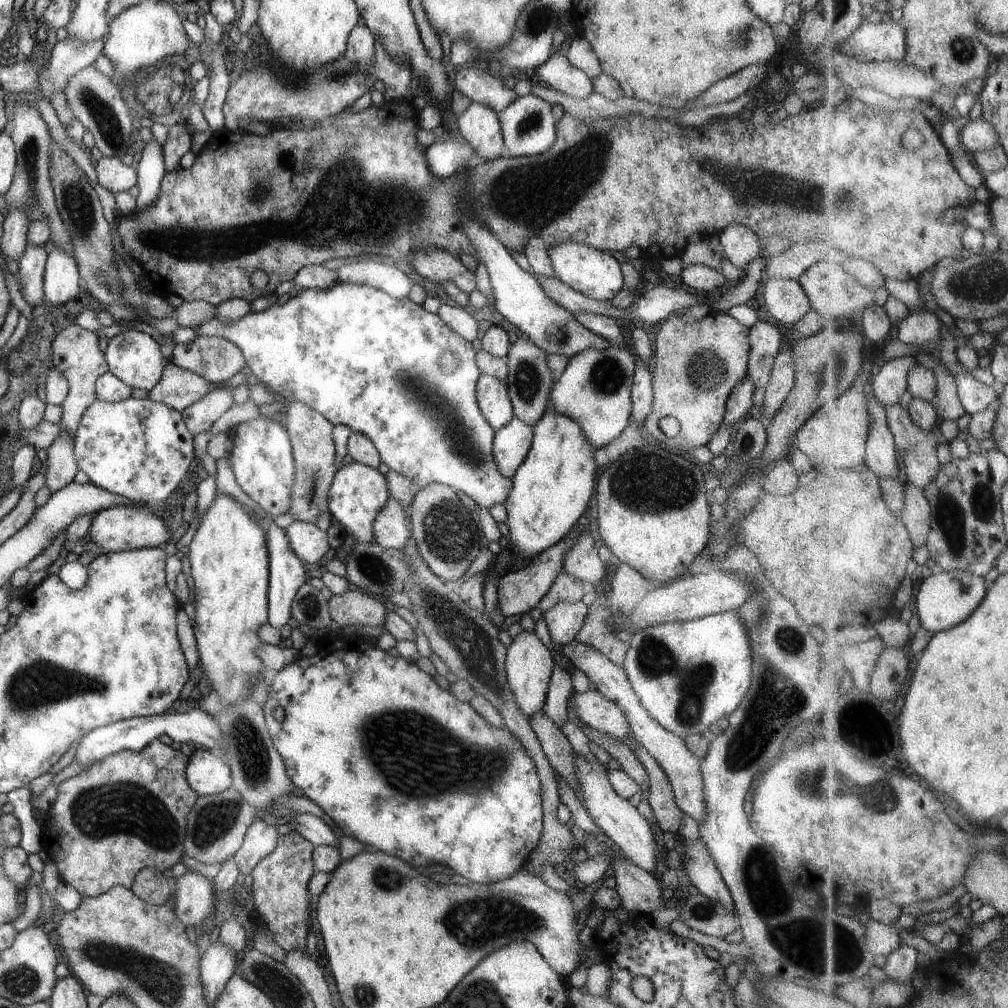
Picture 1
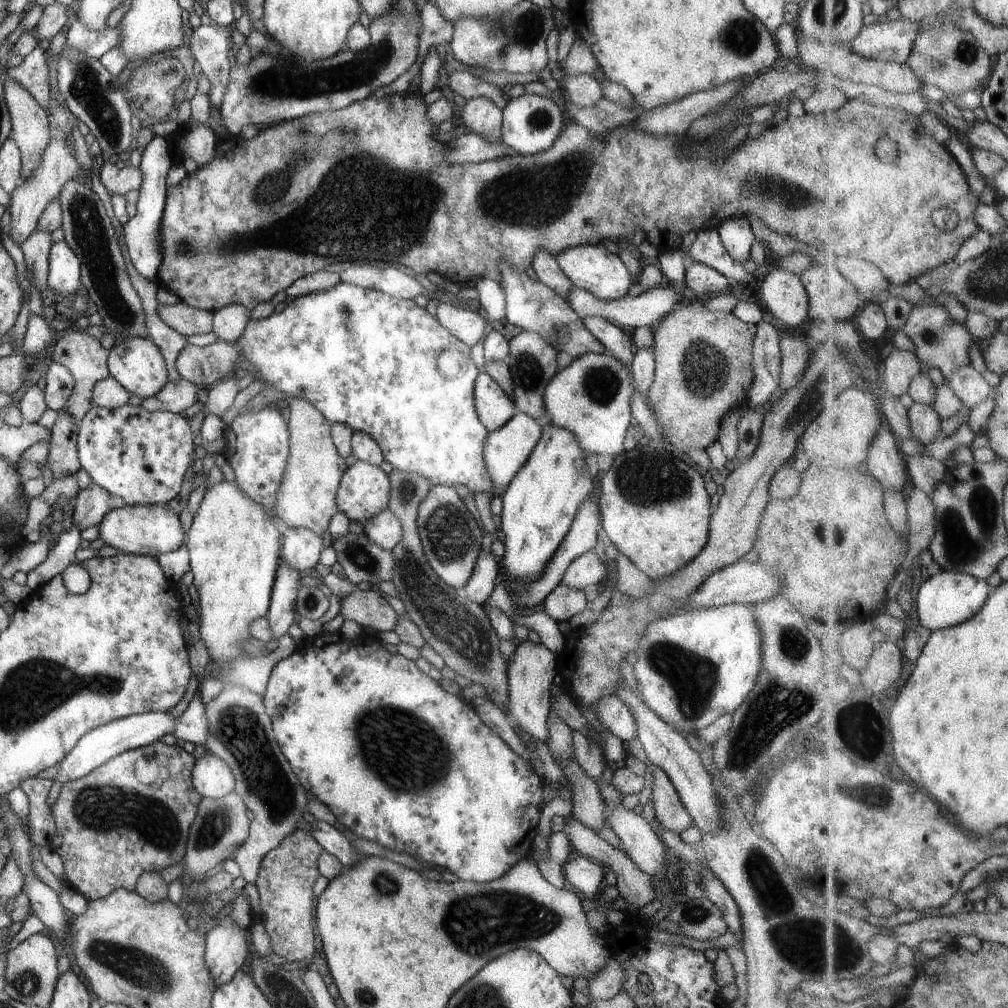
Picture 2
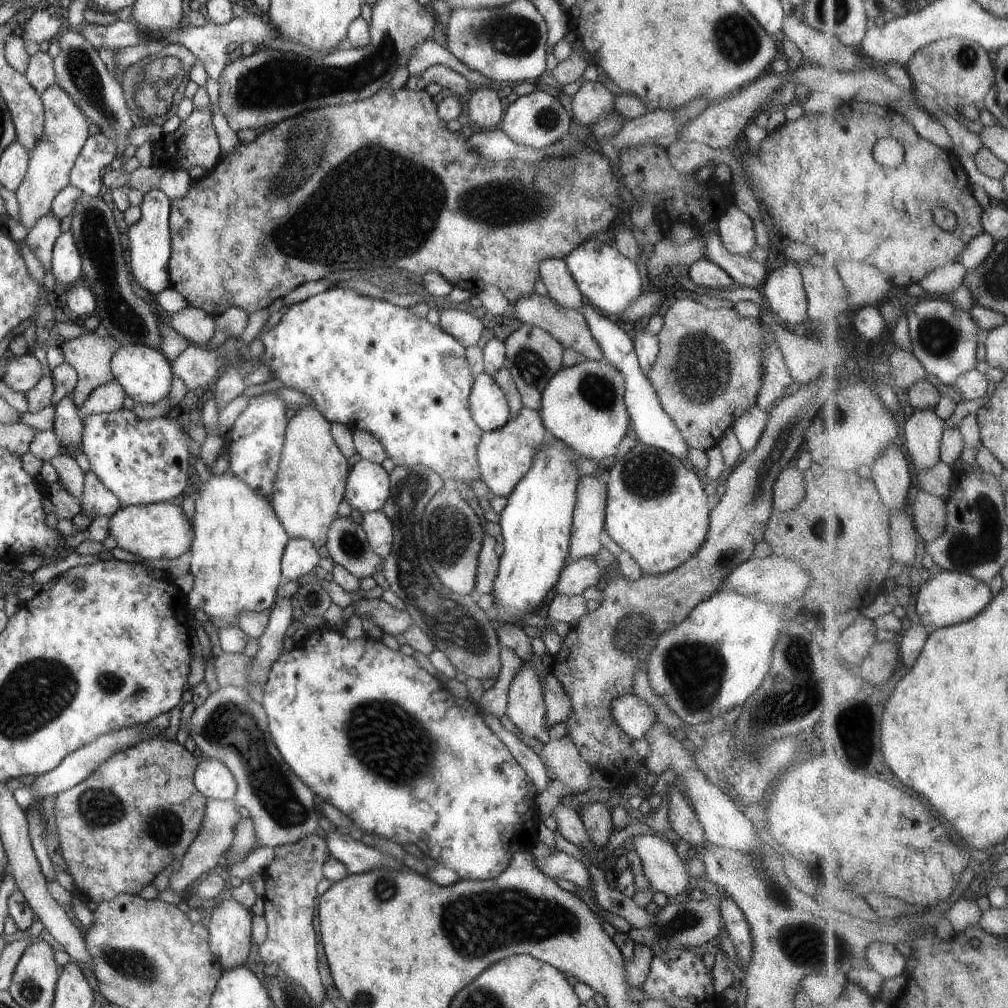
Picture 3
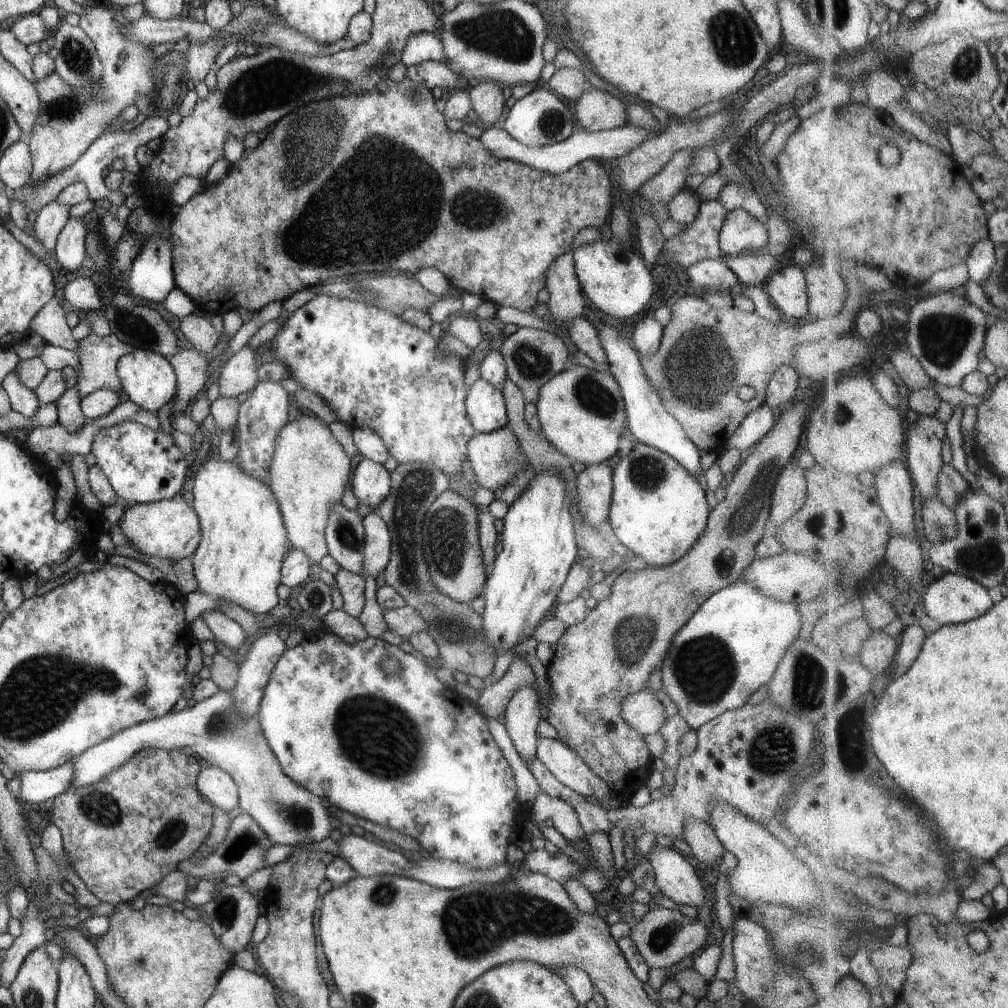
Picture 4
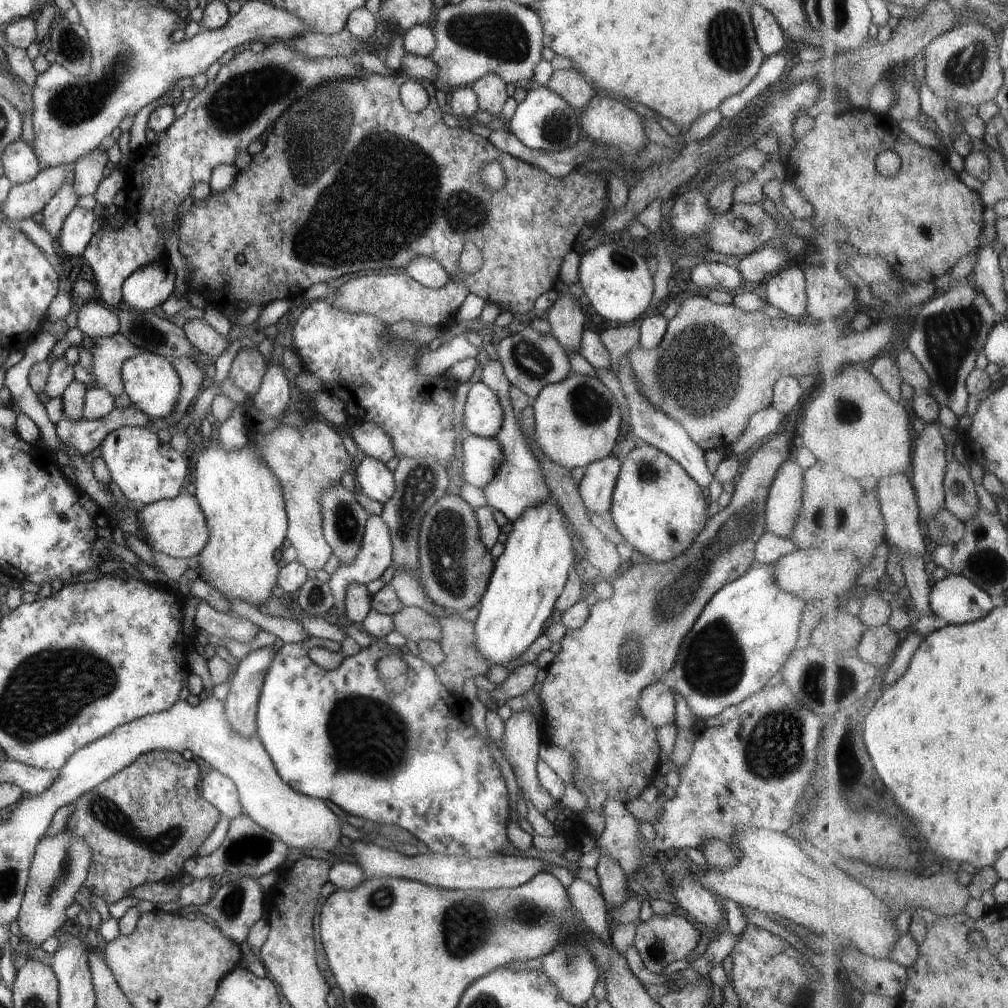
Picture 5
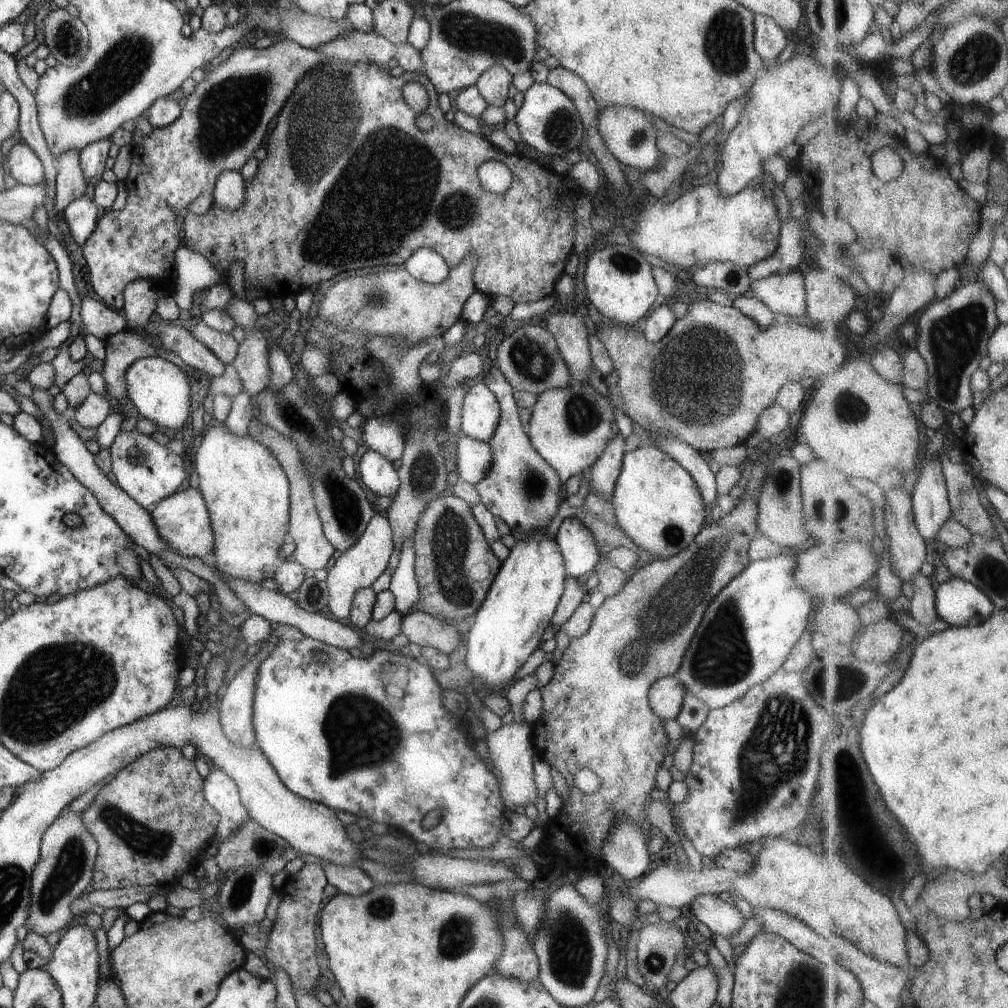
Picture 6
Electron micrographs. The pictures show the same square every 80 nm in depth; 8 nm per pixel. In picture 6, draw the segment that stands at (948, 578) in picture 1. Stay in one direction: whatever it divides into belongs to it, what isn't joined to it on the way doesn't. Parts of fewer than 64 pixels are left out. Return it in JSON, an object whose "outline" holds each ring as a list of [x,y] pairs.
{"outline":[[[952,576],[936,590],[939,617],[952,627],[979,626],[996,610],[995,604],[973,583]]]}

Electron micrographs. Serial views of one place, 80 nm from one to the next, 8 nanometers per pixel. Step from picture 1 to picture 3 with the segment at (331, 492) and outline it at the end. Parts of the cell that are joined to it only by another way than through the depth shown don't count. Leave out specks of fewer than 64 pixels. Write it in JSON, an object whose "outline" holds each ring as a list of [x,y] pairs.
{"outline":[[[360,459],[349,470],[343,500],[361,515],[380,511],[389,495],[389,474],[380,465]]]}

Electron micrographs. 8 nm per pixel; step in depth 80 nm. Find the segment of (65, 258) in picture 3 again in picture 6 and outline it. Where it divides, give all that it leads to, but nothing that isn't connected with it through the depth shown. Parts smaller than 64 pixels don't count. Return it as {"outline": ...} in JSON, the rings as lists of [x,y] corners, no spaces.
{"outline":[[[85,191],[81,192],[65,206],[63,220],[69,228],[73,242],[82,247],[97,223],[97,206],[93,200],[87,198]]]}

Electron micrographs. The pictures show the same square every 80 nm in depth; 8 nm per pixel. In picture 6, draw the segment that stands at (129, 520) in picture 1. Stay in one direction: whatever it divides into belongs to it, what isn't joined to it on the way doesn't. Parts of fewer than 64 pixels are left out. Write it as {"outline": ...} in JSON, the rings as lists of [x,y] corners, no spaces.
{"outline":[[[187,488],[171,494],[149,510],[149,516],[155,520],[155,528],[159,536],[179,554],[185,557],[201,557],[213,552],[213,530],[209,521],[209,512],[205,500],[197,488]]]}

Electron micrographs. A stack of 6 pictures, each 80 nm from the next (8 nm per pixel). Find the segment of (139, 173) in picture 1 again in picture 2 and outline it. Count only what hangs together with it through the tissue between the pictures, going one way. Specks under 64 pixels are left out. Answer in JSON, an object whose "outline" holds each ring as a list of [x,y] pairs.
{"outline":[[[153,135],[151,141],[141,154],[141,162],[139,162],[139,170],[143,174],[143,182],[139,186],[139,199],[136,203],[136,212],[123,225],[124,240],[129,253],[129,260],[133,264],[133,268],[139,272],[139,276],[143,276],[145,280],[149,280],[151,284],[159,284],[157,278],[157,268],[161,264],[161,246],[159,246],[159,222],[161,222],[161,214],[163,214],[163,206],[165,206],[165,180],[168,169],[173,163],[173,159],[169,150],[167,150],[166,140],[159,136]]]}

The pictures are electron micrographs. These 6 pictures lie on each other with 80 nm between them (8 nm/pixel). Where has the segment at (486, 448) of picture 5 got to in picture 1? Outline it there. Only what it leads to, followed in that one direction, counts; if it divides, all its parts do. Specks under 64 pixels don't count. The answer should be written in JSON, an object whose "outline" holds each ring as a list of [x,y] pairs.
{"outline":[[[513,417],[494,432],[492,455],[498,472],[512,478],[517,467],[524,461],[532,441],[533,427]]]}

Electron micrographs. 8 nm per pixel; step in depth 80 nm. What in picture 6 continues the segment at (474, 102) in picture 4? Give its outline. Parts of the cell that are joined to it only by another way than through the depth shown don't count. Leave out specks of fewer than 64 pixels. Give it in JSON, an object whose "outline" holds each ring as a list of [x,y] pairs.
{"outline":[[[489,66],[479,76],[474,86],[477,86],[479,95],[488,106],[503,106],[508,93],[509,85],[512,84],[513,76],[503,66]]]}

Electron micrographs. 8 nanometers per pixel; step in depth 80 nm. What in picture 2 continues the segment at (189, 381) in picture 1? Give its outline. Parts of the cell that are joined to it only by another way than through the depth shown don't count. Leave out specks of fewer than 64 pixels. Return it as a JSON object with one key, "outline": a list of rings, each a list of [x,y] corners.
{"outline":[[[180,377],[175,382],[165,382],[165,386],[157,394],[145,398],[139,406],[147,412],[159,410],[159,412],[179,413],[196,402],[195,398],[197,388],[193,382]]]}

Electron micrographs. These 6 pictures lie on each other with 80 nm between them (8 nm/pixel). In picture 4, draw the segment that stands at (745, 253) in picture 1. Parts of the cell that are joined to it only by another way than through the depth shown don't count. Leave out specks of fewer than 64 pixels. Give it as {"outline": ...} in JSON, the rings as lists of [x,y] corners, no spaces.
{"outline":[[[741,208],[729,210],[717,232],[718,250],[724,255],[759,251],[767,242],[765,225]]]}

